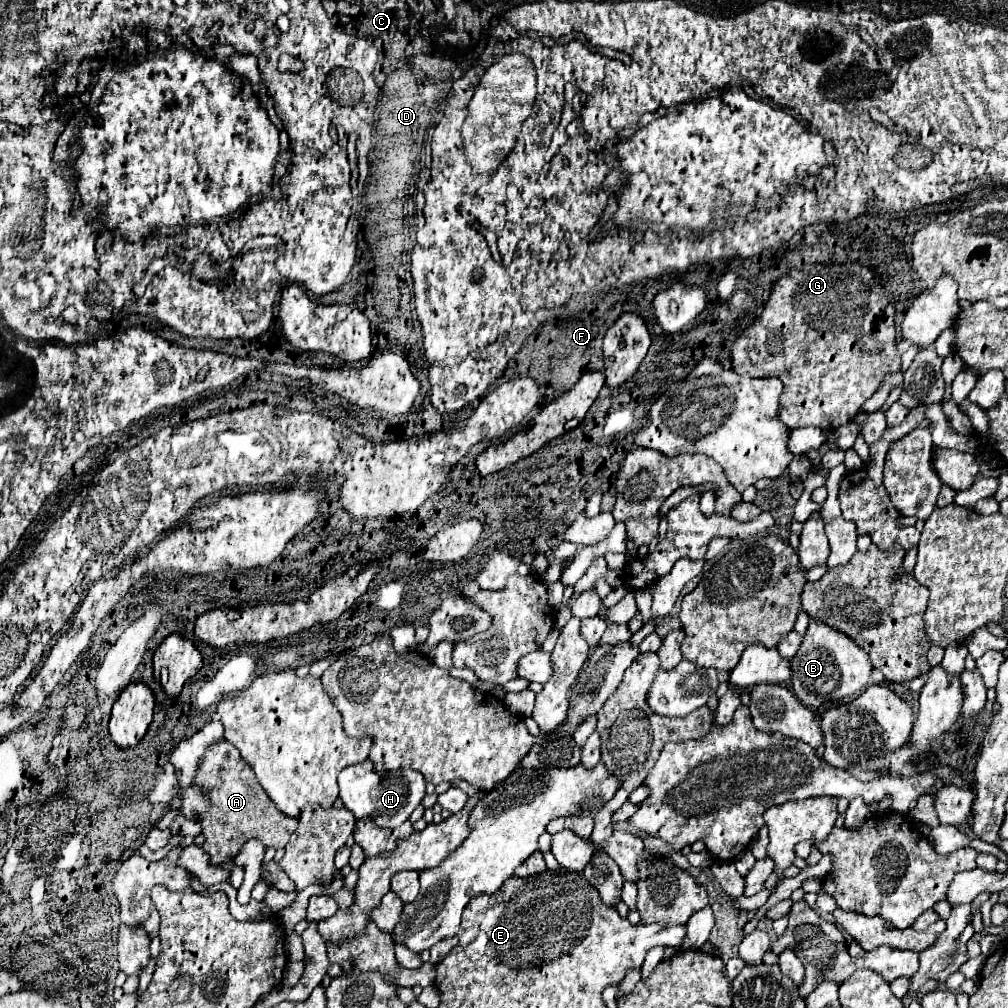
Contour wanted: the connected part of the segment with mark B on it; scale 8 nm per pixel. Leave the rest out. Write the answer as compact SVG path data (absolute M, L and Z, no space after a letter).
M812 618L804 634L802 646L792 658L792 690L804 706L816 710L828 702L854 700L866 690L870 672L872 662L864 648L856 646L850 636L844 636L844 632Z

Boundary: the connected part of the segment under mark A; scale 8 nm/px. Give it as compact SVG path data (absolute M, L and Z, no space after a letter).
M218 740L212 748L208 748L194 776L194 786L204 788L204 792L208 792L208 800L212 800L212 808L208 808L200 820L204 834L202 850L210 856L210 864L232 860L250 838L258 838L264 846L284 848L298 826L296 818L282 814L272 804L264 788L258 784L252 768L248 768L248 762L226 740Z

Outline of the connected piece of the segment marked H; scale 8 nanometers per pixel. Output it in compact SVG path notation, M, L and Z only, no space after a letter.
M368 760L344 768L344 772L340 772L338 776L338 786L340 786L340 800L356 818L370 816L382 830L398 828L400 824L404 824L426 794L426 780L420 772L398 770L378 776L376 772L372 772L372 764Z

